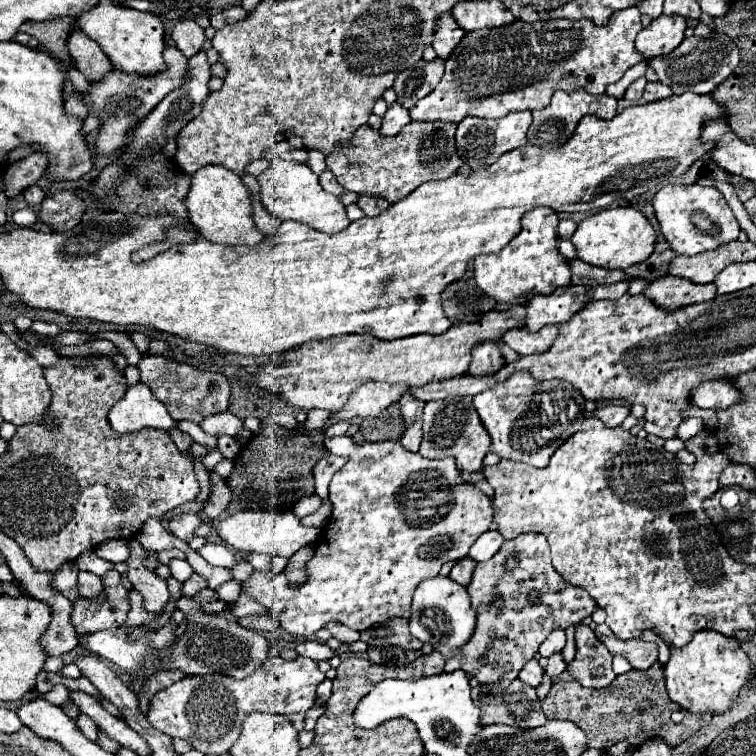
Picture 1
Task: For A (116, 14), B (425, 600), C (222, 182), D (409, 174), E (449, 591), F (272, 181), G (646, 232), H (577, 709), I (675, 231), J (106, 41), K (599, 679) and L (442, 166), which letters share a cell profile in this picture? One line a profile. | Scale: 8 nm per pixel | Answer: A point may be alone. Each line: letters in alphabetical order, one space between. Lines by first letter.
A J
B E
C
D L
F
G
H
I
K

